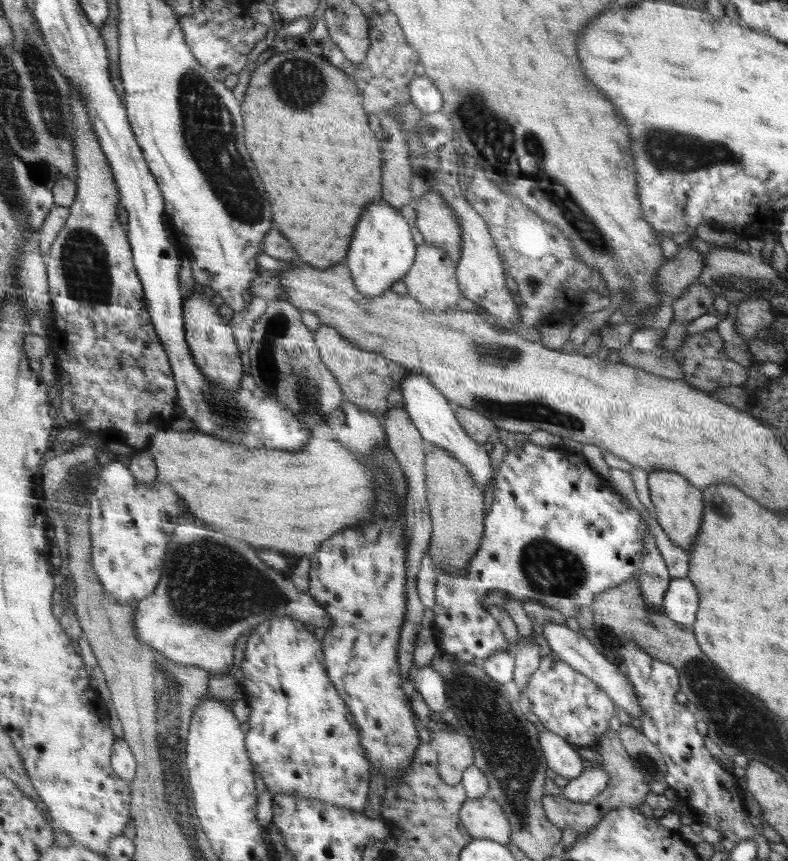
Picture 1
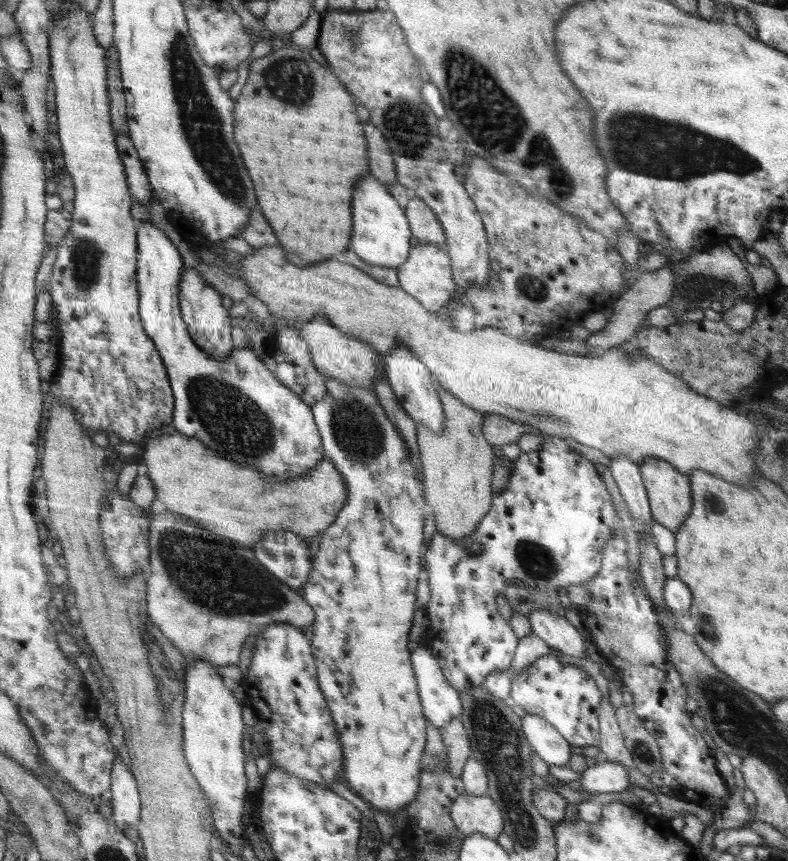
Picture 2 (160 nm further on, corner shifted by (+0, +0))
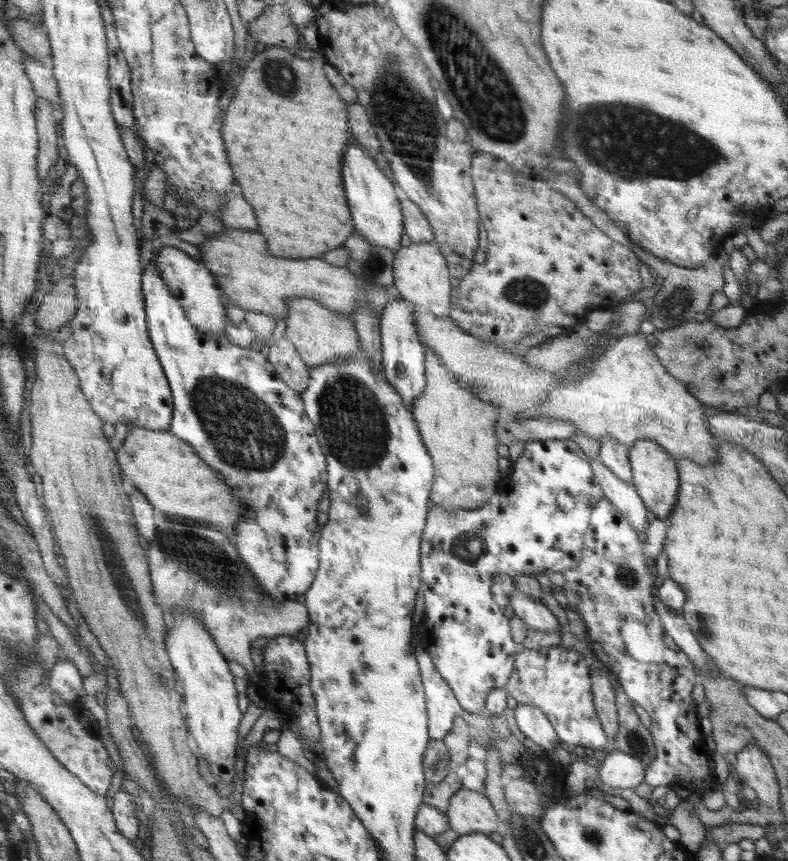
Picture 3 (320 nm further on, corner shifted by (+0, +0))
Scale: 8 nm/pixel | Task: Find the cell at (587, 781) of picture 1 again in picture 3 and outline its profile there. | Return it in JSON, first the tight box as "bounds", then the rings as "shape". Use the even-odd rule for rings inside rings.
{"bounds":[598,751,647,789],"shape":[[[613,751],[599,764],[598,782],[612,788],[633,789],[643,782],[647,766],[638,757]]]}

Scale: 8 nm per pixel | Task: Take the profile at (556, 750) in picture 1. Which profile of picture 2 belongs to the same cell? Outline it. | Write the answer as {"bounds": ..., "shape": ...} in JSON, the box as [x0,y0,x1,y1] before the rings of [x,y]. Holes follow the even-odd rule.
{"bounds":[521,713,572,766],"shape":[[[522,713],[521,725],[526,741],[544,762],[554,766],[568,766],[572,747],[561,734],[541,716]]]}

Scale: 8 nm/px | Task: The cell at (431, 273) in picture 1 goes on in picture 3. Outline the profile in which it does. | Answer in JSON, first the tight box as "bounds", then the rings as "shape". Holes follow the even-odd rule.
{"bounds":[393,241,451,317],"shape":[[[430,241],[427,243],[412,243],[402,247],[395,252],[393,265],[393,286],[396,287],[401,296],[409,303],[419,306],[421,310],[432,313],[434,316],[444,317],[451,310],[450,306],[450,276],[446,268],[446,260],[438,243]]]}

